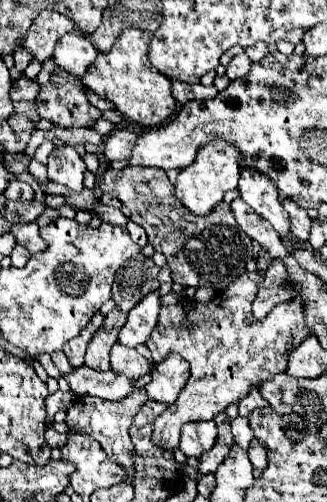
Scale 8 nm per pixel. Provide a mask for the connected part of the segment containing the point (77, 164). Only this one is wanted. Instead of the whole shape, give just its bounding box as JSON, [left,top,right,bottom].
[47,145,85,193]

